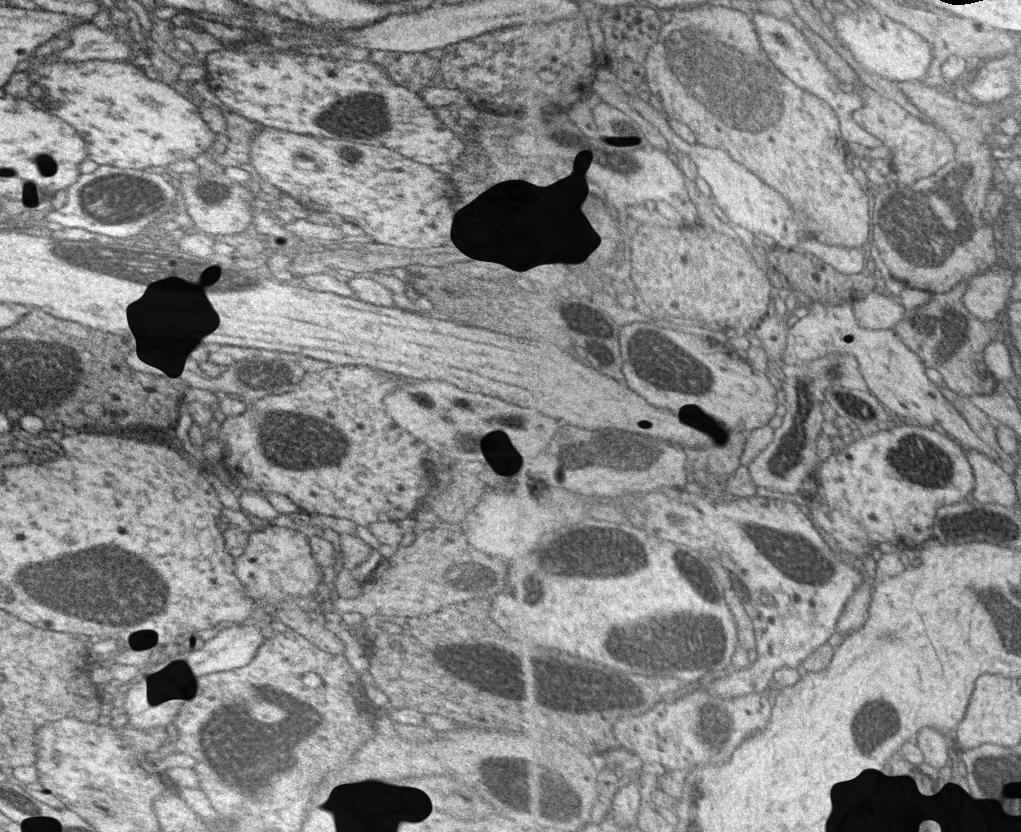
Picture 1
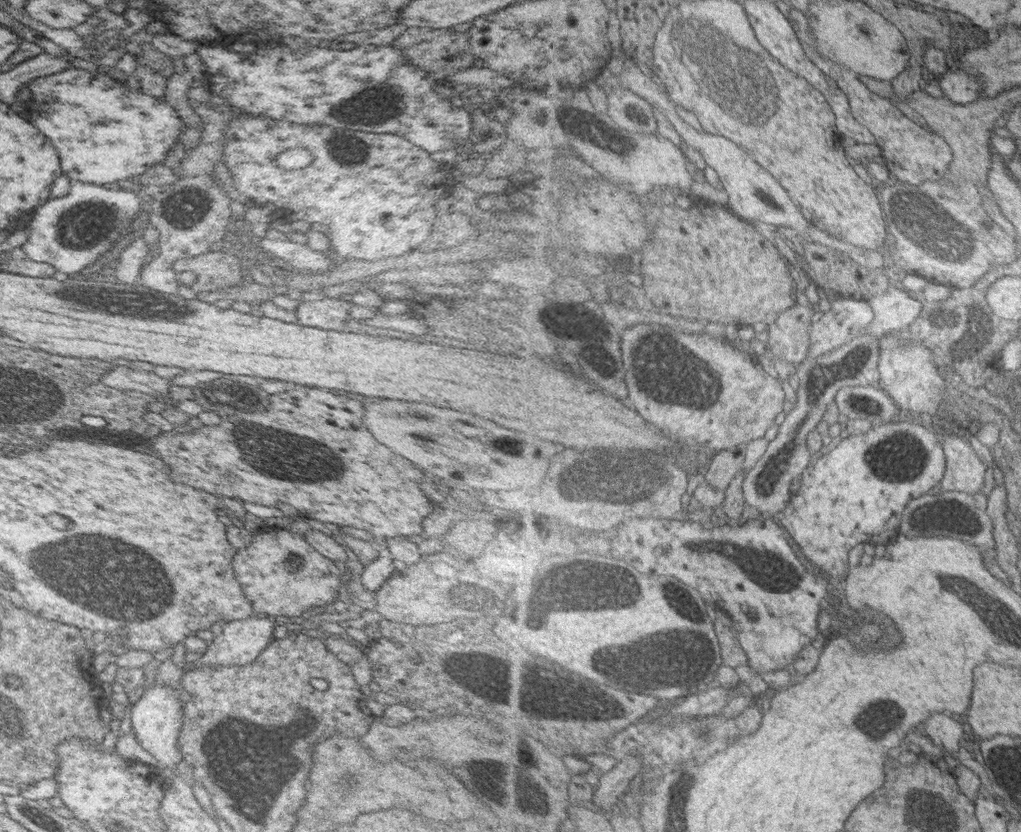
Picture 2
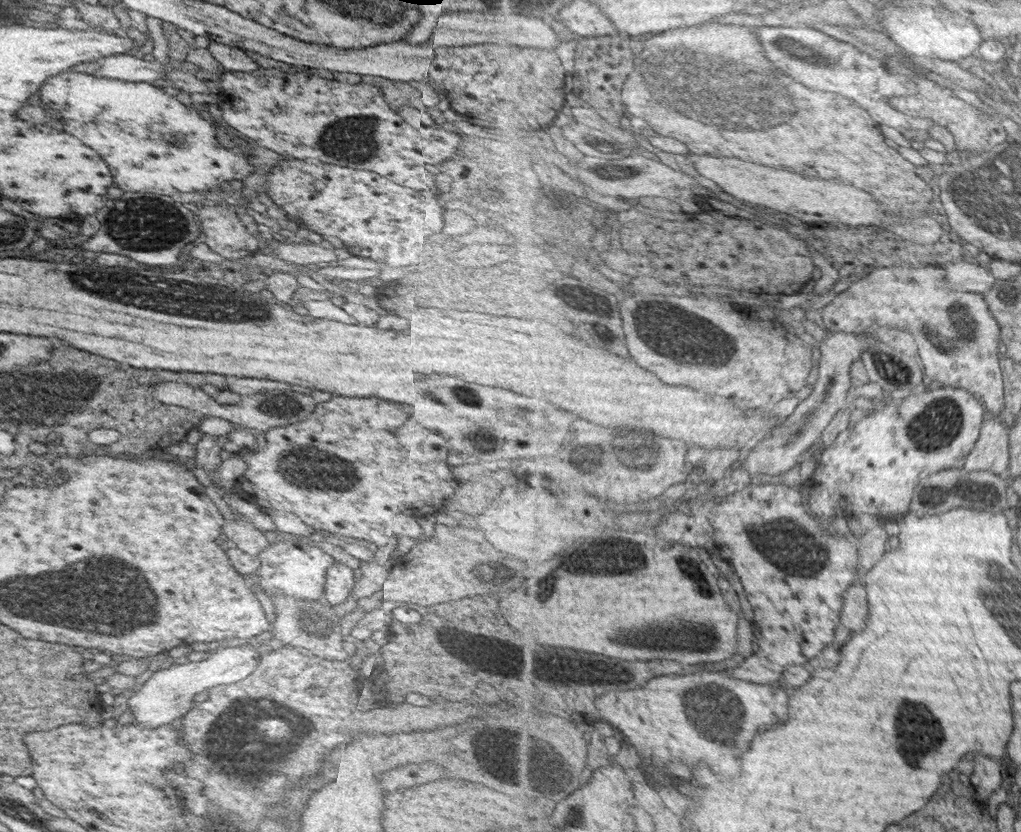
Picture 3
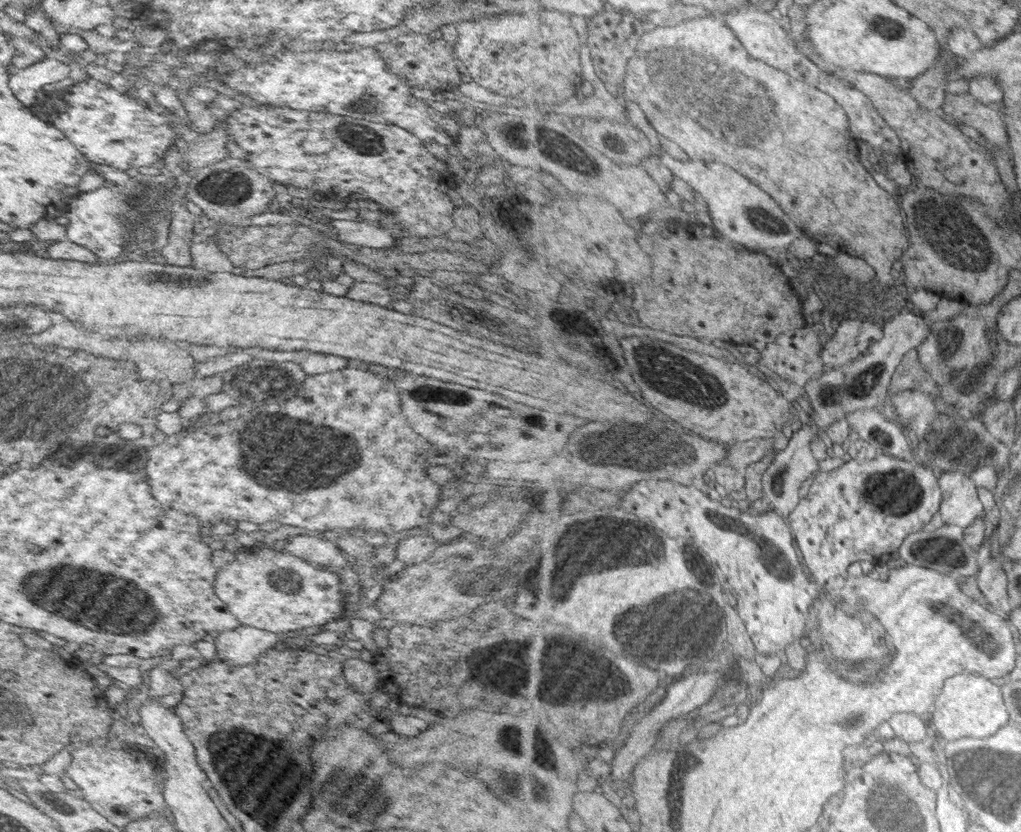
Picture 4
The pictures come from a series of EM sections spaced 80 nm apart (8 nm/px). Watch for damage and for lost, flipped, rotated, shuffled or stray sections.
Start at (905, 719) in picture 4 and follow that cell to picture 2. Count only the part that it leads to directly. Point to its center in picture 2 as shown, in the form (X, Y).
(944, 729)

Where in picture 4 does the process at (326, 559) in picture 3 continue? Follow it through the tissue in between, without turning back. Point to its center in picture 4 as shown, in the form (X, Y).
(266, 590)

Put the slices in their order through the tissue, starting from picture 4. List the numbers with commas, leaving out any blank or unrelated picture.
4, 2, 1, 3

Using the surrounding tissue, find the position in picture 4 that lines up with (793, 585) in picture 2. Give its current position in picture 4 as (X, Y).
(799, 582)

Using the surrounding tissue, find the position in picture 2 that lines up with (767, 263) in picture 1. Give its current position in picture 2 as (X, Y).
(787, 255)

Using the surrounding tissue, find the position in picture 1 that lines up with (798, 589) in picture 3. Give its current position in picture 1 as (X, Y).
(809, 598)

